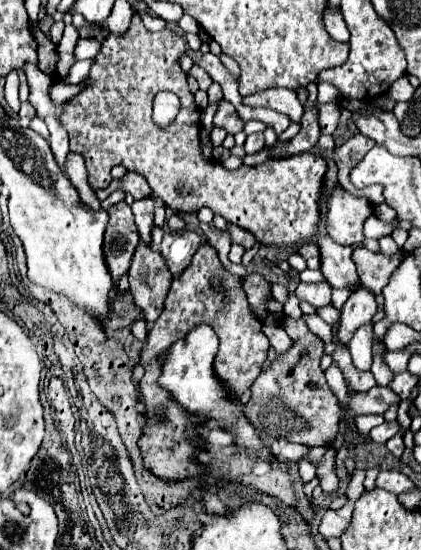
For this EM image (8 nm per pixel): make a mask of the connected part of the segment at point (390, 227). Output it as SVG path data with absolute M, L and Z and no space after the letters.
M371 216L365 222L365 236L373 238L373 240L379 240L383 236L389 236L397 226L399 226L397 220L393 220L393 222L381 222L377 216Z

